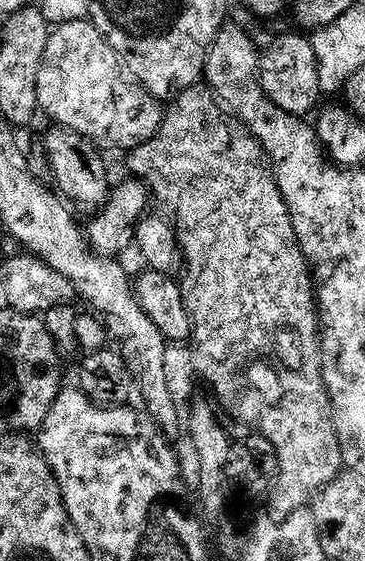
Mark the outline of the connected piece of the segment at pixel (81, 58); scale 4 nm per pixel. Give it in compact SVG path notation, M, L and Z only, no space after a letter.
M77 21L55 24L40 59L40 71L36 75L38 108L51 117L55 126L76 131L99 147L129 151L144 143L160 127L163 106L159 98L153 97L139 81L135 81L126 68L122 56L104 39L93 21Z

